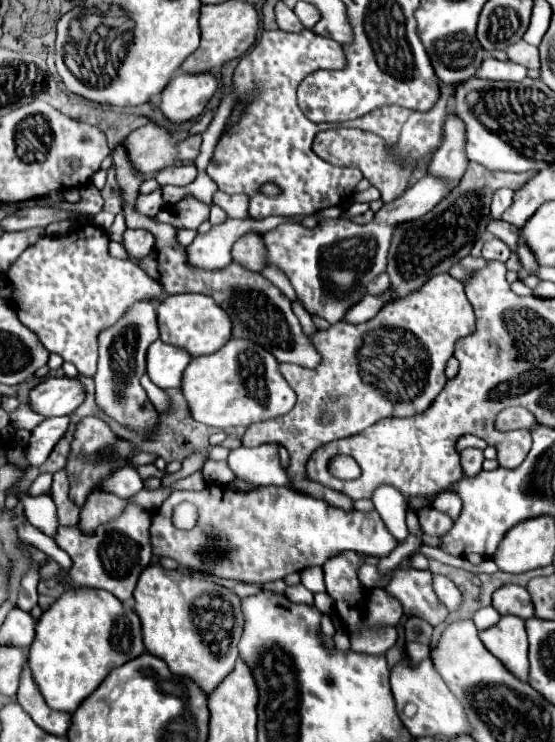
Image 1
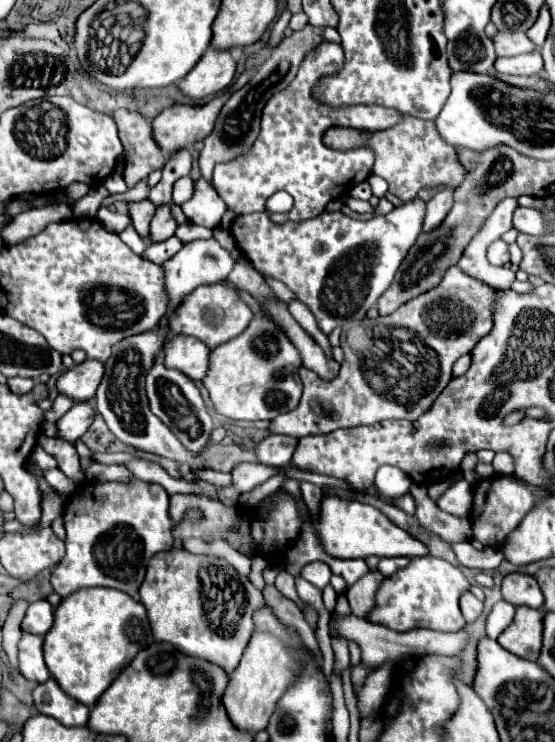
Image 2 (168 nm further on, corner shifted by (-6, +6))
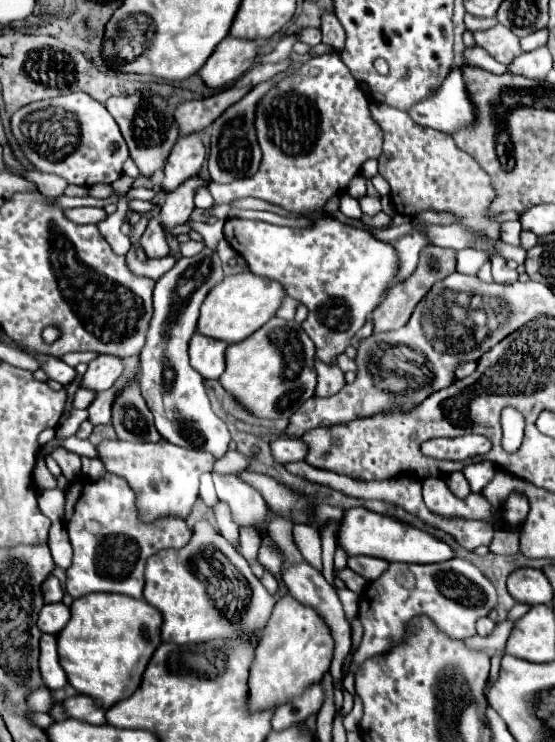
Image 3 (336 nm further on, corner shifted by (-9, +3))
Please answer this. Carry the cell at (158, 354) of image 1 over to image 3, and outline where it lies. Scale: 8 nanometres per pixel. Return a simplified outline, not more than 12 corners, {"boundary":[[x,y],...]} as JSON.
{"boundary":[[194,334],[190,364],[206,378],[220,378],[228,342]]}

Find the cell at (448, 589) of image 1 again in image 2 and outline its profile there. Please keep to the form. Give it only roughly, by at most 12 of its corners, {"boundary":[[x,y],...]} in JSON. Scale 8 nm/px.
{"boundary":[[473,593],[461,595],[459,605],[467,621],[475,621],[483,603]]}

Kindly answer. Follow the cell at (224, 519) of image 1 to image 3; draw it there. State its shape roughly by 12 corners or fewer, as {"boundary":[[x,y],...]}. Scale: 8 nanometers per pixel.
{"boundary":[[366,508],[344,512],[348,556],[434,564],[454,550]]}

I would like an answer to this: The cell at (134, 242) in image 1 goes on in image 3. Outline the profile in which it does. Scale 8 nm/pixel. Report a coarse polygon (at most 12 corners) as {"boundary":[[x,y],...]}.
{"boundary":[[200,176],[170,192],[160,210],[166,226],[184,224],[194,210]]}

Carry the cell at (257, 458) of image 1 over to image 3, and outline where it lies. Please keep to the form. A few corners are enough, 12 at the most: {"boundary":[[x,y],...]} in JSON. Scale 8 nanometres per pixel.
{"boundary":[[278,438],[270,444],[278,464],[304,460],[302,440]]}

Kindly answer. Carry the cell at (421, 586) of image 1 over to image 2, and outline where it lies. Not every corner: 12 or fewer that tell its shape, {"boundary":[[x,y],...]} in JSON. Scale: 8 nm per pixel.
{"boundary":[[425,555],[377,591],[371,623],[459,631],[469,581]]}

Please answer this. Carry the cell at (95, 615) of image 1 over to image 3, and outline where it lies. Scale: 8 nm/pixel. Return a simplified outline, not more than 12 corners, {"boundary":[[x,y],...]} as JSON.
{"boundary":[[94,592],[72,602],[60,666],[110,708],[136,692],[162,614]]}

